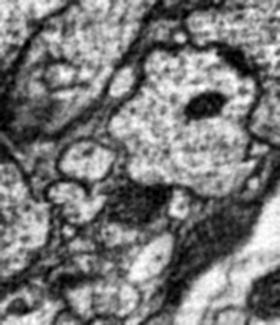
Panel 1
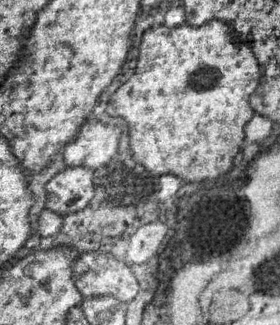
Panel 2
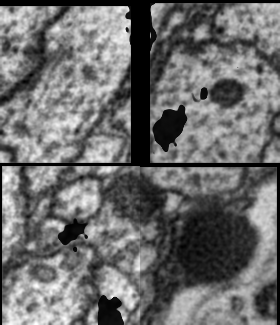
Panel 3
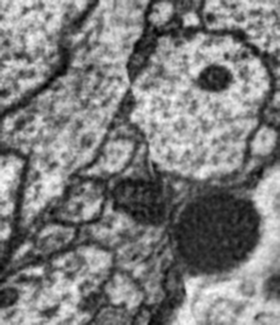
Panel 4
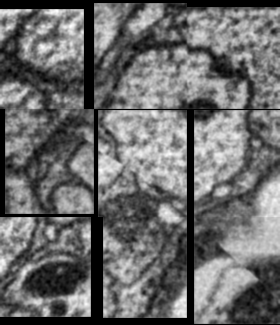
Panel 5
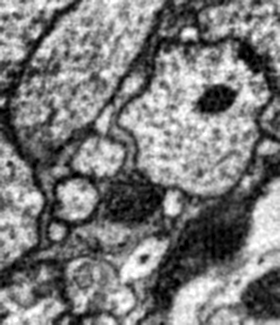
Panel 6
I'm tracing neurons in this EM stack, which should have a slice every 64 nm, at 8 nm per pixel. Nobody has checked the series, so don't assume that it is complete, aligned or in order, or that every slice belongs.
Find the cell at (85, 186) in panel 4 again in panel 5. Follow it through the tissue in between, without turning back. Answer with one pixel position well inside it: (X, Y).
(75, 205)

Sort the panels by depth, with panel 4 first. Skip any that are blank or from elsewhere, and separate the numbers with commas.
4, 3, 2, 6, 1, 5

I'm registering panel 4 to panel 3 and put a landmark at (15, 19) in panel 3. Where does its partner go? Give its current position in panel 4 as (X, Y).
(28, 23)

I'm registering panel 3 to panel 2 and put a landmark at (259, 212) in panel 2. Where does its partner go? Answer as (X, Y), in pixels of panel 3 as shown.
(258, 236)

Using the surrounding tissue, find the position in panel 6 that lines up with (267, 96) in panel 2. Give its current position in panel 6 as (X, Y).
(278, 117)

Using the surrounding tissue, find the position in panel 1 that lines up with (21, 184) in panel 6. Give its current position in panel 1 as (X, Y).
(12, 186)

